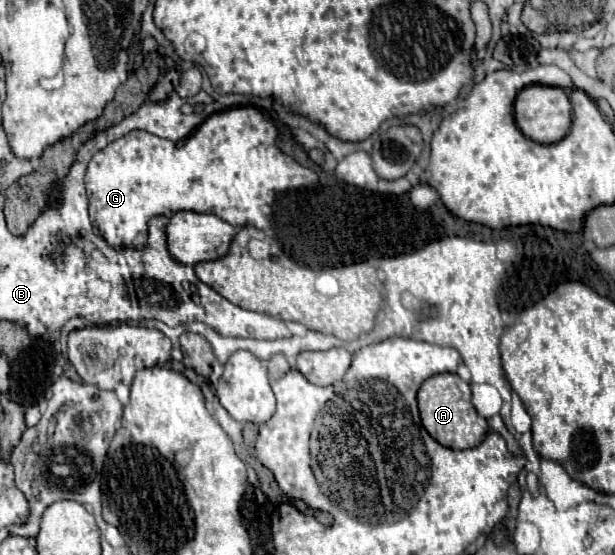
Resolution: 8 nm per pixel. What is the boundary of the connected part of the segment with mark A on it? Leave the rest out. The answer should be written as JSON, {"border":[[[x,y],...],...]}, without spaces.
{"border":[[[439,373],[429,377],[417,393],[417,403],[419,403],[419,415],[421,415],[423,427],[443,447],[471,449],[471,447],[477,447],[487,435],[489,425],[471,405],[469,385],[455,373]]]}

